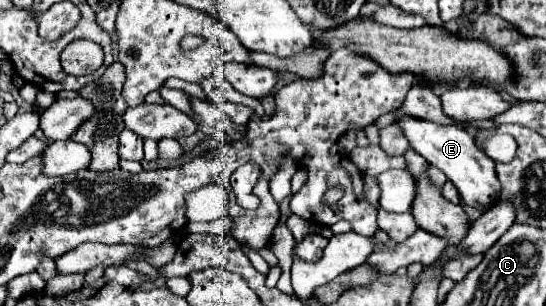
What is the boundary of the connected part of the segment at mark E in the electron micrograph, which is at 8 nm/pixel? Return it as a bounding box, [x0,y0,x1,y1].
[395,115,499,207]

